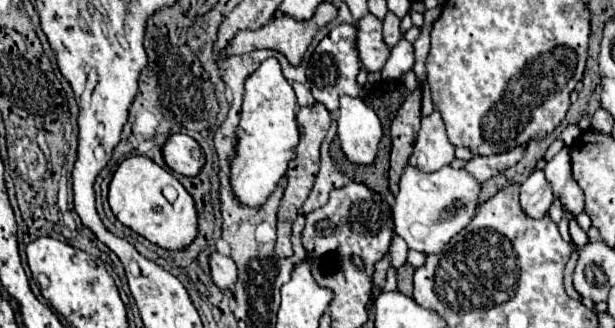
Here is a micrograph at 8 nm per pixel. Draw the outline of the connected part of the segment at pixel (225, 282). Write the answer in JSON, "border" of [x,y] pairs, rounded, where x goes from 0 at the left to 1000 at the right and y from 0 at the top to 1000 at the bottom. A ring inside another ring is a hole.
{"border":[[[346,771],[343,777],[343,845],[350,857],[350,869],[359,887],[369,887],[382,869],[385,857],[385,808],[376,784],[366,784],[359,771]]]}

